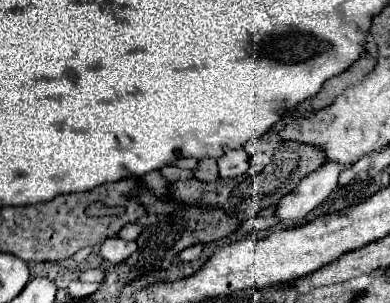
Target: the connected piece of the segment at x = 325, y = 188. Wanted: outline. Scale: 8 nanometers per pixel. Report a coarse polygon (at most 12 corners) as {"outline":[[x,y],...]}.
{"outline":[[326,161],[284,195],[276,215],[282,221],[304,217],[336,187],[352,165]]}

